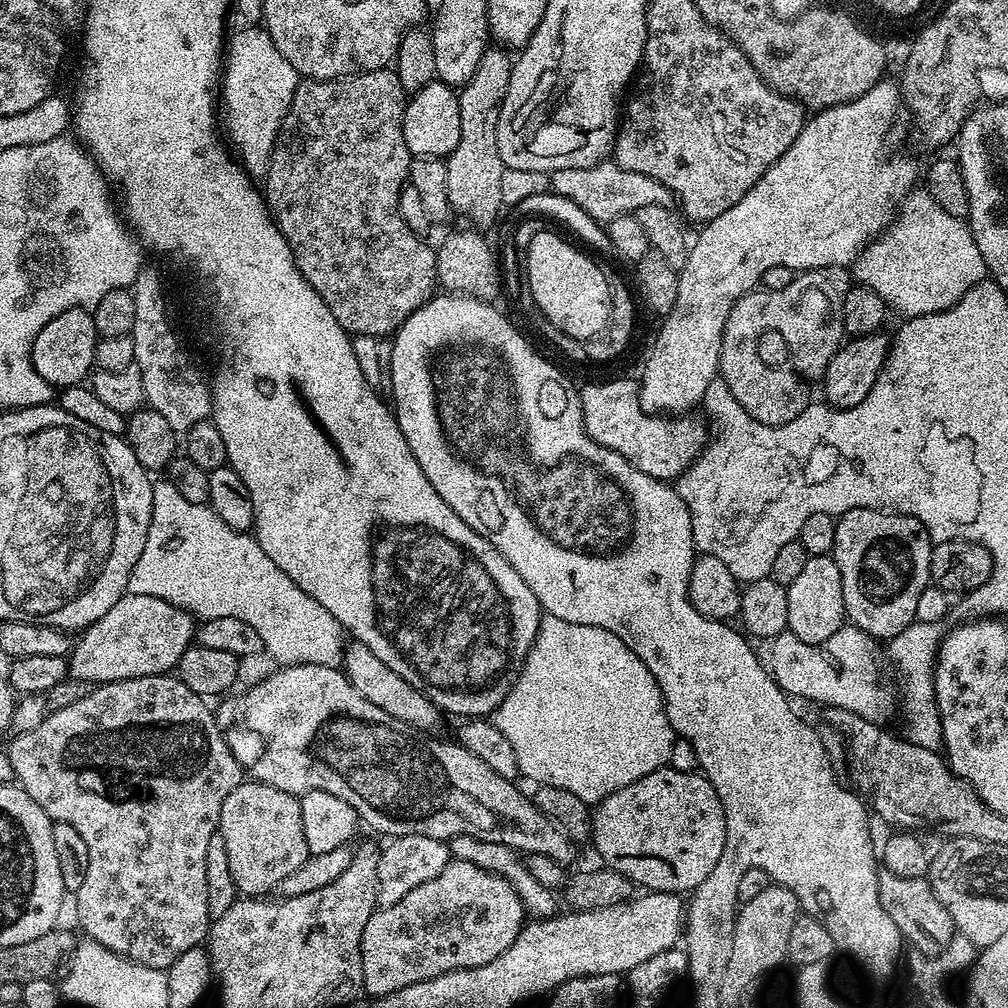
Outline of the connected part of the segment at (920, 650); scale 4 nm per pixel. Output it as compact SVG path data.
M913 622L902 630L893 640L887 641L888 656L896 663L896 672L900 675L900 704L904 707L904 728L907 739L918 746L939 749L943 745L942 724L934 694L934 670L936 653L940 650L945 629L937 624Z

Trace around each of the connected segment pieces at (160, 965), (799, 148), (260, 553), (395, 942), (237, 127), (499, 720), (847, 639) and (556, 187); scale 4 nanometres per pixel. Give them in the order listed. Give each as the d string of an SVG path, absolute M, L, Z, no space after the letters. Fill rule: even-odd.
M172 674L101 684L93 687L86 698L65 706L63 710L49 712L42 726L13 735L12 745L7 745L6 748L15 783L26 794L30 794L30 798L34 798L38 806L42 806L42 810L52 821L74 826L82 842L86 842L90 866L86 866L86 879L74 893L76 916L84 927L83 935L89 940L97 940L114 954L124 957L125 961L141 964L146 968L167 970L186 951L199 948L205 943L210 927L206 906L206 850L210 847L210 838L218 834L222 802L226 802L226 794L230 794L230 790L234 790L242 782L240 763L234 758L222 728L216 725L211 710L204 704L207 704L205 697L194 694L190 686L186 686Z
M885 78L879 80L874 87L866 90L858 98L848 100L845 104L839 104L833 108L819 109L815 114L809 115L804 121L804 129L794 138L790 150L782 154L773 164L768 167L766 174L758 178L758 182L743 198L726 214L718 214L718 218L707 221L704 228L697 234L696 240L691 241L688 249L688 257L683 266L680 267L678 278L678 299L674 301L674 310L663 317L660 333L656 336L656 341L652 344L652 349L648 352L648 357L644 360L644 373L638 376L638 387L640 389L640 405L642 410L653 414L688 414L693 411L692 407L699 405L706 394L706 386L710 386L712 380L717 379L720 370L720 351L722 350L722 330L726 326L726 318L730 310L747 292L753 291L760 284L762 274L770 270L770 266L786 266L793 270L828 270L824 268L844 268L856 263L860 253L879 237L881 232L887 232L889 224L897 215L900 203L909 192L917 187L916 184L916 160L912 156L903 156L900 152L892 152L888 145L888 135L892 132L892 127L896 124L896 115L902 112L902 97L899 83L895 79Z
M164 478L157 479L152 485L150 530L146 534L146 546L142 546L142 558L138 558L138 562L130 574L128 592L150 594L150 598L162 598L166 602L186 610L200 622L213 620L214 618L242 618L242 622L247 622L248 625L254 626L254 630L258 630L258 638L262 638L264 652L267 655L272 655L277 660L275 663L280 666L289 666L291 664L330 664L336 666L341 663L344 655L346 633L334 618L334 614L330 614L330 610L326 610L326 606L322 606L322 602L314 602L314 598L310 598L310 594L306 594L306 590L302 590L289 576L282 574L282 570L278 570L278 566L274 566L274 562L270 562L266 550L262 550L262 546L256 540L255 535L248 532L239 532L230 526L226 526L226 522L222 522L222 518L218 518L218 514L214 514L214 510L208 504L186 502L186 498L182 498L182 494L178 494L176 487Z
M449 859L442 874L430 878L430 882L422 882L422 886L414 886L402 902L394 902L394 906L385 908L377 907L370 922L366 922L360 947L364 992L372 998L385 996L394 994L394 990L414 986L414 982L438 978L438 974L446 974L450 970L486 966L494 962L498 954L506 954L525 923L522 898L518 898L508 882L493 872L482 870L482 866L474 866L474 862Z
M241 27L226 40L226 63L222 68L222 128L227 143L240 151L238 160L244 171L253 178L260 178L267 173L276 135L302 77L286 58L282 58L282 50L274 46L274 38L270 38L267 28Z
M545 615L541 619L536 641L533 642L532 649L528 651L528 656L524 660L516 683L508 691L508 697L496 707L494 725L510 742L510 747L514 750L516 767L521 777L525 776L526 779L533 780L533 785L536 786L546 785L561 790L570 790L589 806L599 804L610 794L638 782L638 778L646 778L646 774L665 767L670 758L674 739L672 727L666 718L664 699L658 690L658 682L654 682L654 676L650 674L650 670L646 670L642 658L638 658L634 654L634 650L630 650L630 646L626 646L626 642L622 642L622 638L610 634L610 630L602 630L598 626L578 626L570 622L562 622L562 618L554 618L550 615Z
M840 628L826 642L802 642L785 629L771 639L768 668L776 685L789 697L813 700L824 708L850 710L870 722L880 724L892 712L892 696L880 681L880 664L876 661L877 641L860 628Z
M605 158L594 166L566 166L551 173L550 191L574 202L590 218L606 226L619 216L631 216L642 206L666 206L672 208L674 197L672 191L646 174L634 174L634 170L622 170L615 159Z

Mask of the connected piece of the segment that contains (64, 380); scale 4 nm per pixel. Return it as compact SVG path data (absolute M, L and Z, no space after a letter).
M83 308L66 310L62 314L58 314L58 318L46 322L46 326L42 326L38 338L34 338L32 347L34 370L38 370L40 377L56 390L79 384L93 371L96 363L97 339L91 311Z

